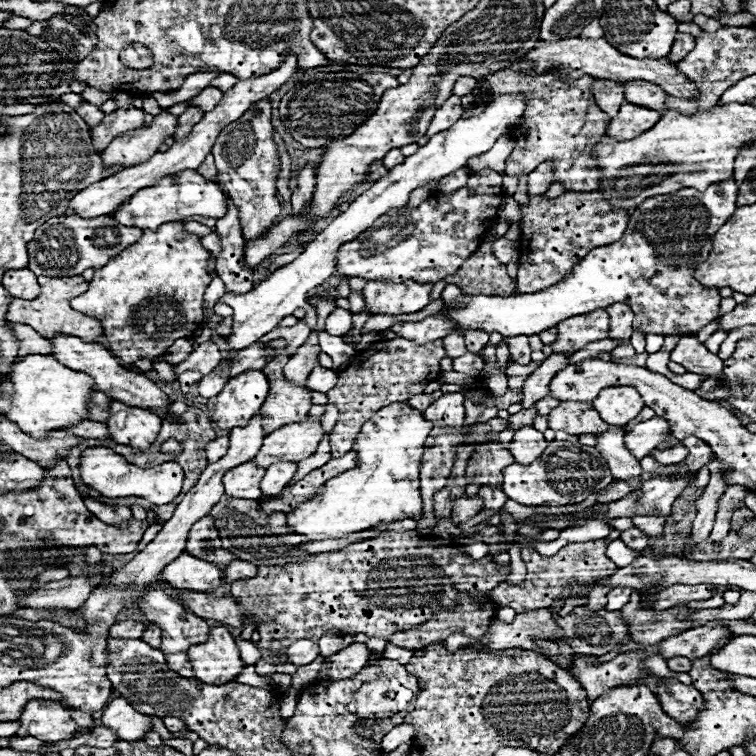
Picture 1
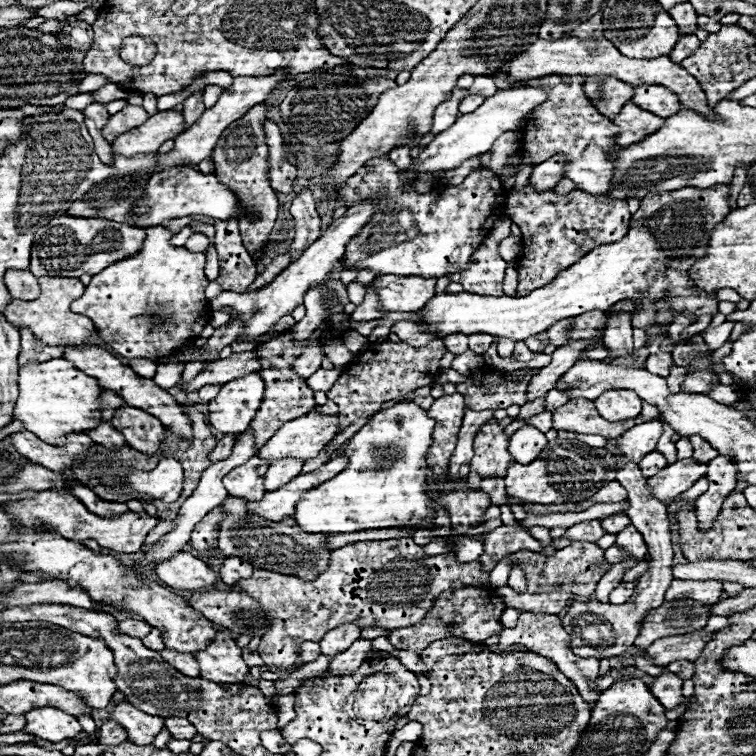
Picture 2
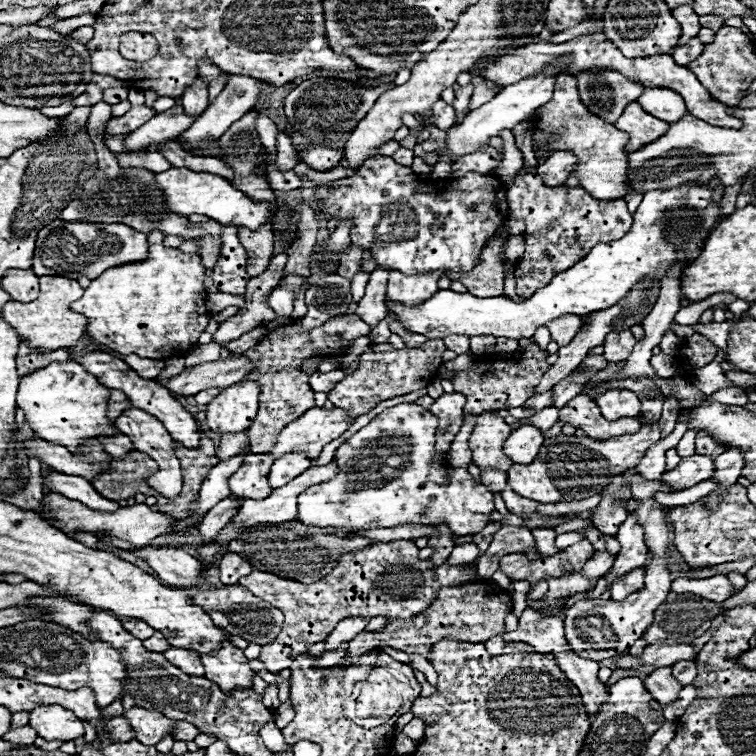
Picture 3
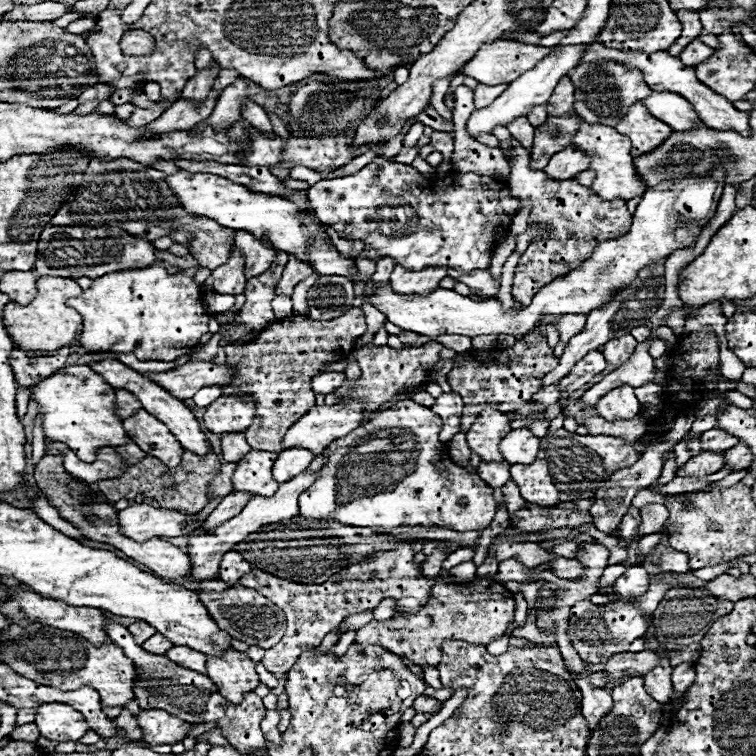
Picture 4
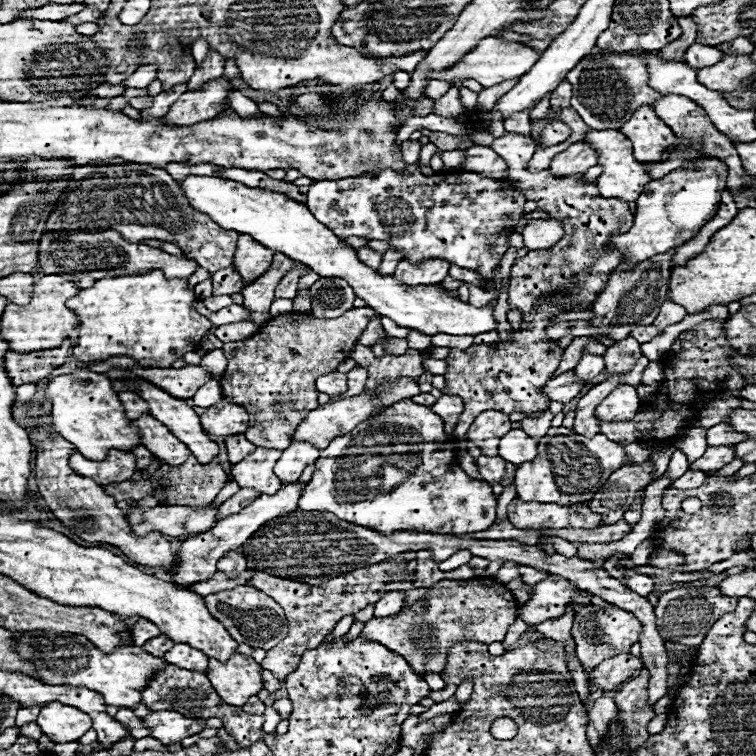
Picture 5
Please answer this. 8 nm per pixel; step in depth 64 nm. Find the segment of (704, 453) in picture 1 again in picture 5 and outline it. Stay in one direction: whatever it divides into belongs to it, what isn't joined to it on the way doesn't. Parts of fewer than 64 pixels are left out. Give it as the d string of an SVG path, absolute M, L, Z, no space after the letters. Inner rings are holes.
M716 424L706 434L708 444L738 444L748 440L748 434L736 432L730 424Z

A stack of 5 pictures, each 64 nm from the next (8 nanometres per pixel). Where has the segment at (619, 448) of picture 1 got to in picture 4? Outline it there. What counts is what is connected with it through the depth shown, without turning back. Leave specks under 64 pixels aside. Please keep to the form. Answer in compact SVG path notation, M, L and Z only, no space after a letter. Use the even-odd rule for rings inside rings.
M652 576L648 592L642 594L640 598L636 598L634 604L608 602L604 606L598 606L598 604L592 604L588 600L576 602L574 608L572 608L572 614L570 614L568 636L570 636L572 644L574 644L574 648L578 650L580 658L586 662L586 660L590 660L590 654L592 654L598 660L588 662L588 664L602 664L602 662L608 660L608 656L614 656L618 652L628 652L630 644L636 638L642 638L646 628L648 628L648 622L646 622L642 612L648 612L648 614L654 612L654 608L660 604L660 600L662 600L662 596L666 592L668 592L668 584L660 576Z

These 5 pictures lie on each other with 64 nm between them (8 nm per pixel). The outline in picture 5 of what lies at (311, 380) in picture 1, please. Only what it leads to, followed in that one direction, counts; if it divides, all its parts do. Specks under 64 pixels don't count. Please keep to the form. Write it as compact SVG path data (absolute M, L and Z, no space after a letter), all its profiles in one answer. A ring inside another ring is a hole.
M330 372L326 376L320 376L320 380L316 382L318 392L330 394L330 396L340 396L348 390L348 378L342 372Z

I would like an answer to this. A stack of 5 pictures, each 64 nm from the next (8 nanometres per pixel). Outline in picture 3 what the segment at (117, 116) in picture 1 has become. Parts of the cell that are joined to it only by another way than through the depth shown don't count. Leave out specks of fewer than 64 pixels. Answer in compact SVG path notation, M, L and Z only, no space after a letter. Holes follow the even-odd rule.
M132 106L132 110L120 118L112 118L108 122L110 132L134 132L136 128L140 128L142 124L146 124L146 120L154 118L158 112L154 108L148 106Z

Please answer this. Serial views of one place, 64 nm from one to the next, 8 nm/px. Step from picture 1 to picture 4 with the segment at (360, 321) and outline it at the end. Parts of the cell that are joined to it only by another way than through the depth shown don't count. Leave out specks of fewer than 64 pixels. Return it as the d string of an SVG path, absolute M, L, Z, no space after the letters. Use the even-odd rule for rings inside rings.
M380 258L378 264L376 264L376 272L372 274L374 282L378 282L378 284L386 284L386 282L390 280L390 274L392 274L394 266L396 266L396 262L394 262L392 258ZM366 298L362 300L364 304L360 306L362 310L364 310L364 314L366 314L366 322L368 322L368 330L366 330L366 334L360 338L360 342L362 344L370 344L372 342L372 338L374 338L374 334L382 328L382 324L384 324L384 320L386 320L386 316L382 316L382 312L378 312Z

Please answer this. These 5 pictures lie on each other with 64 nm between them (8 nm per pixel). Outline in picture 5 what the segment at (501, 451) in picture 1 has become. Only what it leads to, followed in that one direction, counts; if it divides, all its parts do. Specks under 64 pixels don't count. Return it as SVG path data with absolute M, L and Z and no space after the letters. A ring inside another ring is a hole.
M486 410L482 414L478 414L478 418L474 420L474 424L470 426L466 438L472 440L482 454L486 456L496 456L498 454L498 442L500 438L512 430L510 426L510 418L502 412L494 412L494 410Z

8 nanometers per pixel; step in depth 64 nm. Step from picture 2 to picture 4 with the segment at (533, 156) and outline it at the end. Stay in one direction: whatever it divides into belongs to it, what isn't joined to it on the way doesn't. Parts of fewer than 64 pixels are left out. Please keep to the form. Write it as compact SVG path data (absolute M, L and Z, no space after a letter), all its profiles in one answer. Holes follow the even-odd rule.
M564 76L554 94L550 96L550 102L548 102L548 116L562 116L564 112L574 112L574 86L570 82L568 76ZM582 122L580 124L580 132L576 132L572 144L578 144L578 148L582 148L586 154L592 156L592 164L590 168L596 170L596 180L592 184L592 188L596 190L596 194L604 200L614 200L614 198L622 198L622 200L632 200L638 198L644 190L646 190L646 180L642 180L636 172L634 160L630 156L630 138L616 132L616 128L610 126L592 126Z

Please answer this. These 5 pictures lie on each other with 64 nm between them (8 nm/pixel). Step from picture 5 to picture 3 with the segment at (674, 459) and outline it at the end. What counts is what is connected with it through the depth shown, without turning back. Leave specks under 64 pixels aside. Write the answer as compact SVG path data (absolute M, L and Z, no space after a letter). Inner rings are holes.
M688 430L688 432L682 436L682 440L680 440L678 446L676 446L676 452L678 452L680 458L688 458L688 456L694 456L694 454L696 454L696 452L694 452L696 434L698 434L698 430Z

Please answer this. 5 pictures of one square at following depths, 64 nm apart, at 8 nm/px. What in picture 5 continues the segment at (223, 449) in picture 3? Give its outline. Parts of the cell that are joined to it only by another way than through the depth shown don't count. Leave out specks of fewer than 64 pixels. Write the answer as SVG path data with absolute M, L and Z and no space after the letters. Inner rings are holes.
M228 436L226 438L226 450L228 450L228 458L232 464L236 464L238 460L244 460L250 452L254 452L254 444L250 444L246 440L246 436Z

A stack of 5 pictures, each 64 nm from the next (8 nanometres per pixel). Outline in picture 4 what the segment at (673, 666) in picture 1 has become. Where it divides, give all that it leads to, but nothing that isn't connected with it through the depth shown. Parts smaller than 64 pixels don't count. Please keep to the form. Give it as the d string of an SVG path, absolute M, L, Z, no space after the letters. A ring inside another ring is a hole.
M684 662L684 664L678 664L672 672L672 684L674 684L674 692L676 694L684 694L686 688L694 682L694 666Z

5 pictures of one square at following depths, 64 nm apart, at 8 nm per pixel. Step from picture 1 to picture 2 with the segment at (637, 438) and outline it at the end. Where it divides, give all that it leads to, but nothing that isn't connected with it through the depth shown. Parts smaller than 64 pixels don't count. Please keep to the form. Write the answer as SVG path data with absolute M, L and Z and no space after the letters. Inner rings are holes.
M660 420L636 424L616 440L618 452L621 452L624 458L630 458L630 462L638 464L642 456L646 456L646 452L652 452L656 448L660 434L662 434Z

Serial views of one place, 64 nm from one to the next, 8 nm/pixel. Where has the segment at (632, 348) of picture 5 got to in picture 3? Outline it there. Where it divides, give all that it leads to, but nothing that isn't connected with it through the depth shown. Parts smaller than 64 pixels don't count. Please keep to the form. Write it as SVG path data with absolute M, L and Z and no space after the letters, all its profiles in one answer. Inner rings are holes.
M630 330L610 332L610 336L606 336L606 342L604 342L604 358L608 362L622 362L630 356L634 344L636 340Z

